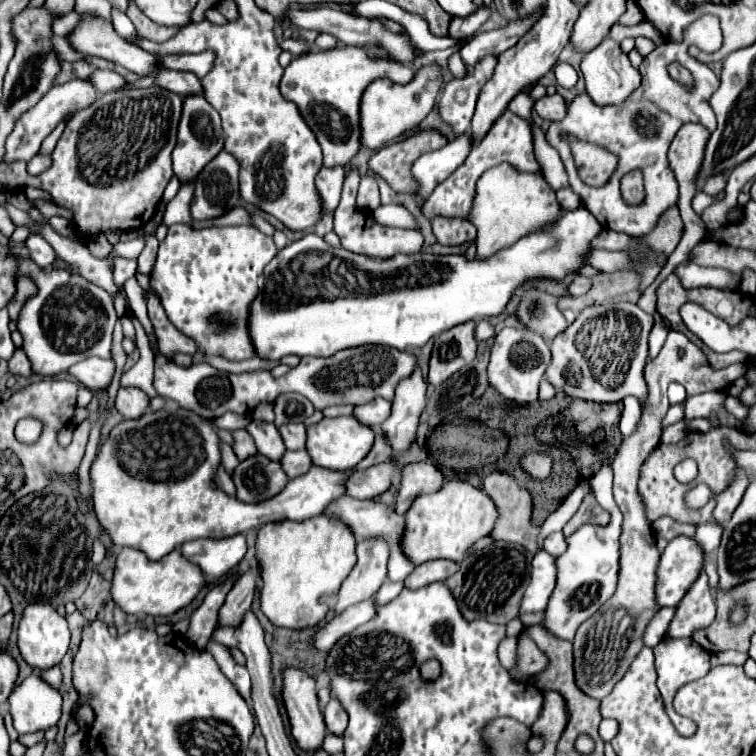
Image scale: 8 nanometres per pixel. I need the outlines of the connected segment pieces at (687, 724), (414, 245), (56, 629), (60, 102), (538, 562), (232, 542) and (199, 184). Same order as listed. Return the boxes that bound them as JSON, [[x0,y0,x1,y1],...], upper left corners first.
[[654,638,710,736],[334,170,424,258],[18,604,70,670],[4,80,98,164],[520,550,556,614],[180,534,246,582],[190,152,240,220]]

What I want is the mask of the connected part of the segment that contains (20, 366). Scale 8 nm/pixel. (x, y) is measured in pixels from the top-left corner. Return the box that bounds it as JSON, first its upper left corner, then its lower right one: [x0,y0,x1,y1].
[8,348,34,378]

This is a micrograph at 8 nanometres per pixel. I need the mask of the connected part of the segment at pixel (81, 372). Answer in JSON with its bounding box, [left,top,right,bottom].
[68,358,114,390]

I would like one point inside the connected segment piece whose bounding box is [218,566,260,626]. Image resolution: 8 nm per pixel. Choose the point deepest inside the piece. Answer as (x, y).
(239, 599)

